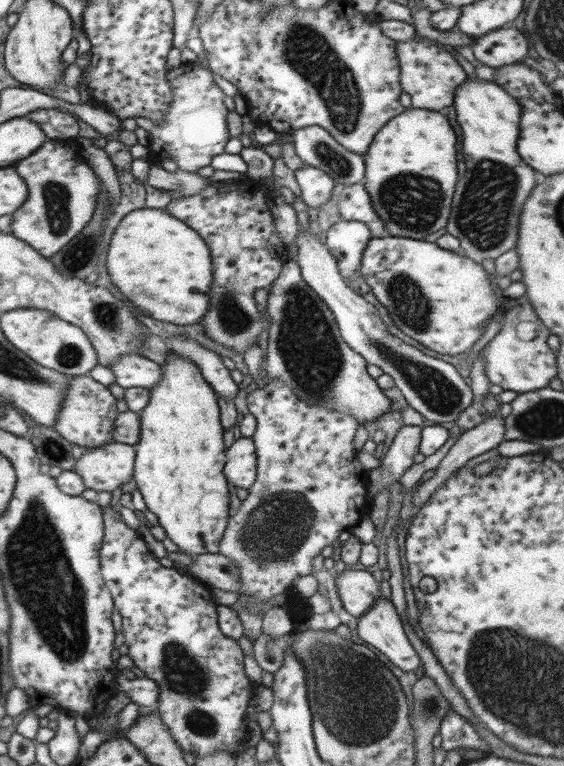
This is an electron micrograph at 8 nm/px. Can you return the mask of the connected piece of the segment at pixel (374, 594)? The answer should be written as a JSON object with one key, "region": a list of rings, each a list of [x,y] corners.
{"region":[[[362,568],[343,570],[335,574],[335,585],[341,602],[348,613],[356,618],[366,614],[374,606],[376,598],[383,598],[380,583],[374,574]]]}

